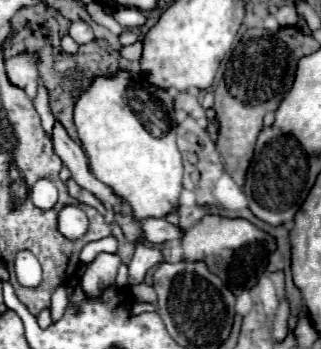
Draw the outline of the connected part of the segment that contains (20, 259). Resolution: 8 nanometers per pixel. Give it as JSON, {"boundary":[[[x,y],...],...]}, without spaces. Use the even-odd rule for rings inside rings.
{"boundary":[[[30,251],[16,255],[16,277],[26,287],[38,287],[42,283],[42,267]]]}

